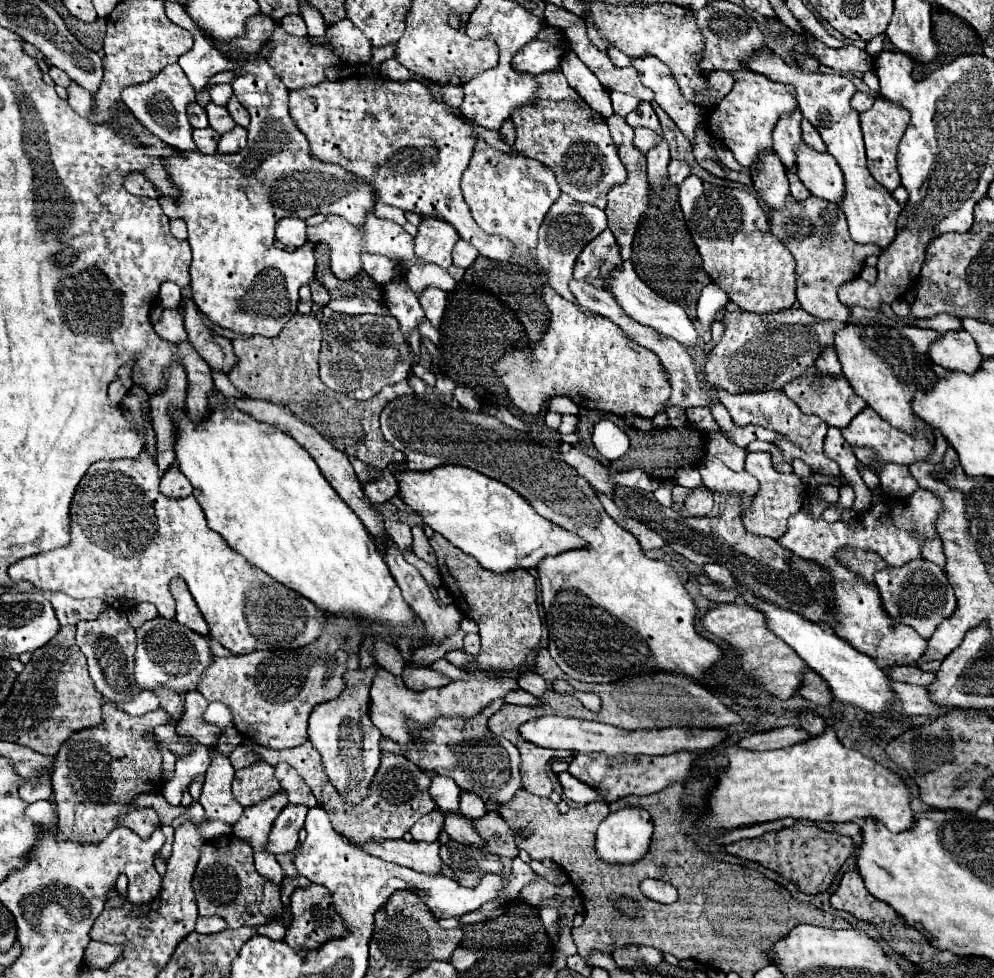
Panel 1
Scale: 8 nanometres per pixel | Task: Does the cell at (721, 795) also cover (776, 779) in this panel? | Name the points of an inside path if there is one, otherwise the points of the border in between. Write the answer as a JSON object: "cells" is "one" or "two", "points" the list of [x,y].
{"cells":"one","points":[[748,786]]}

